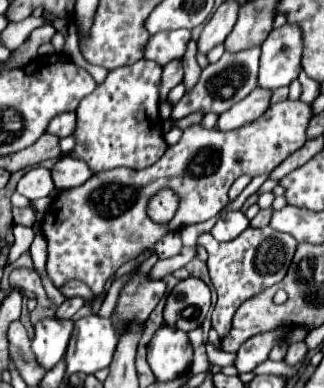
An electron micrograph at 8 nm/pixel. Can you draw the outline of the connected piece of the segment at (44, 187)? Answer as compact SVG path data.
M32 167L20 181L18 181L18 191L28 197L28 199L40 199L46 197L54 189L50 171L46 167Z

